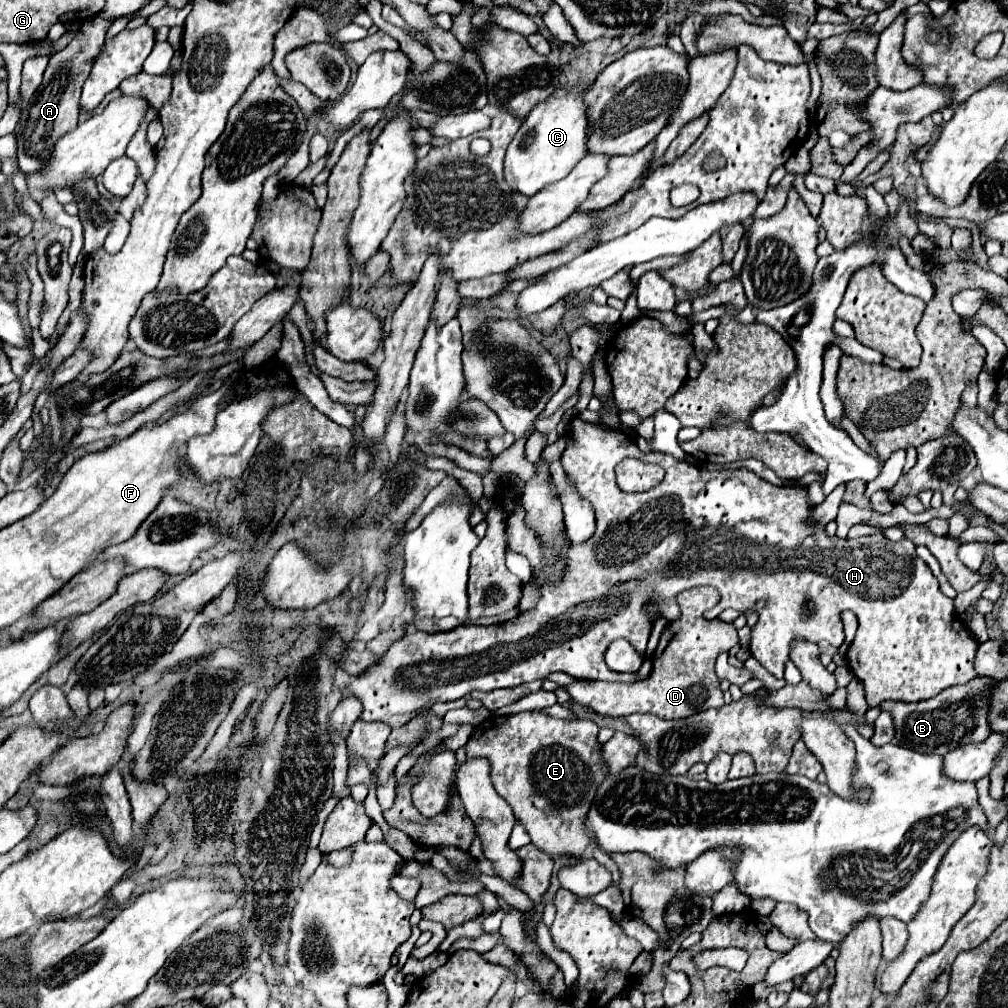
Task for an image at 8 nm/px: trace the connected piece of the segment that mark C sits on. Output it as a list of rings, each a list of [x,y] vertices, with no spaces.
[[[584,90],[554,94],[548,102],[538,104],[522,122],[504,158],[504,180],[508,186],[524,196],[534,196],[544,186],[562,180],[586,154],[586,106],[582,102]]]

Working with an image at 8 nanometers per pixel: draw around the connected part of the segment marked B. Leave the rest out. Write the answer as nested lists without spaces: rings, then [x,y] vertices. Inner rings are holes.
[[[976,676],[972,682],[950,686],[942,690],[938,696],[908,704],[908,702],[884,702],[880,704],[882,710],[890,712],[896,726],[896,742],[904,748],[922,752],[922,754],[946,754],[956,746],[984,742],[992,728],[988,726],[988,686],[992,682],[1002,682],[1006,678],[988,678]]]

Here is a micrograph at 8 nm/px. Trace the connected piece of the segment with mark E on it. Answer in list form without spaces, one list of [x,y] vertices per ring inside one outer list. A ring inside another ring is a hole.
[[[520,712],[512,716],[492,716],[476,726],[466,744],[466,758],[486,758],[490,762],[490,778],[496,792],[512,806],[516,818],[526,826],[532,844],[552,854],[552,858],[568,856],[584,860],[584,850],[590,844],[590,836],[584,832],[586,812],[596,796],[598,786],[608,776],[608,768],[602,762],[600,744],[596,740],[598,726],[592,720],[560,720],[540,712]]]

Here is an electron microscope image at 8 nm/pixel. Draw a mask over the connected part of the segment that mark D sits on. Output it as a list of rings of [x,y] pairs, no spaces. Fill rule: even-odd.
[[[712,586],[692,588],[692,590],[684,590],[682,594],[678,594],[678,606],[682,610],[682,616],[676,622],[668,624],[666,630],[662,632],[662,638],[660,638],[658,648],[654,652],[652,672],[650,672],[650,676],[646,680],[632,682],[632,684],[600,682],[600,680],[576,680],[574,684],[568,686],[568,692],[580,704],[586,704],[594,712],[606,714],[606,716],[630,716],[634,712],[642,712],[642,714],[650,712],[650,714],[656,714],[658,718],[664,718],[664,720],[674,720],[674,718],[678,720],[678,718],[688,718],[692,714],[696,714],[696,712],[712,708],[714,706],[712,698],[722,698],[720,680],[718,680],[718,676],[714,672],[714,662],[716,662],[720,652],[730,650],[732,646],[738,644],[738,633],[732,623],[722,622],[722,620],[704,620],[702,618],[702,614],[710,606],[716,606],[718,600],[720,600],[720,594]]]

